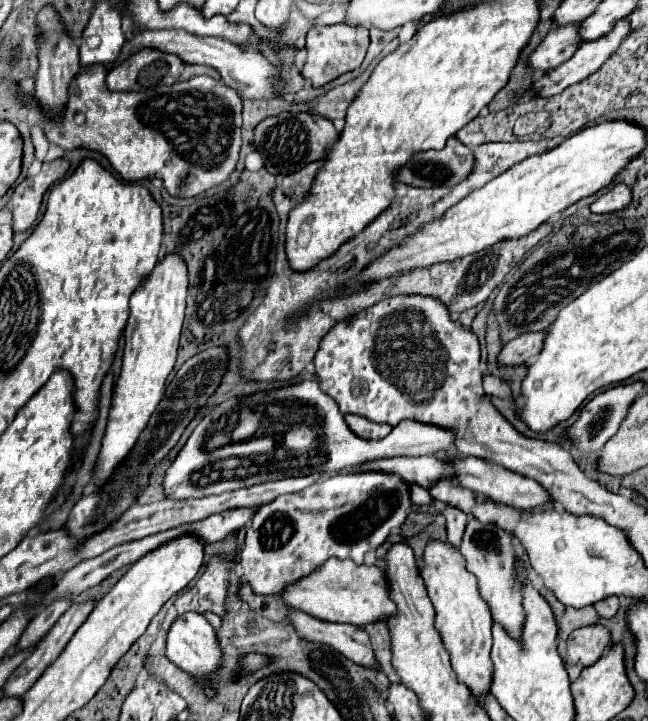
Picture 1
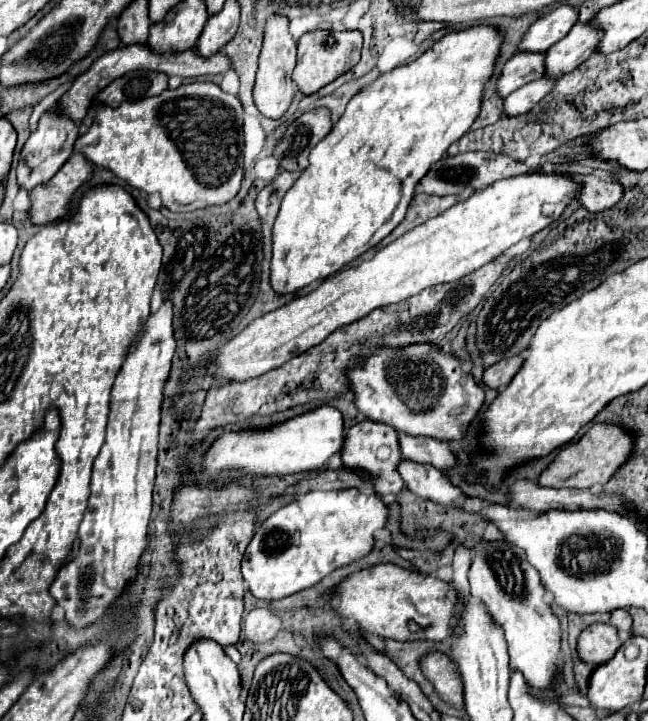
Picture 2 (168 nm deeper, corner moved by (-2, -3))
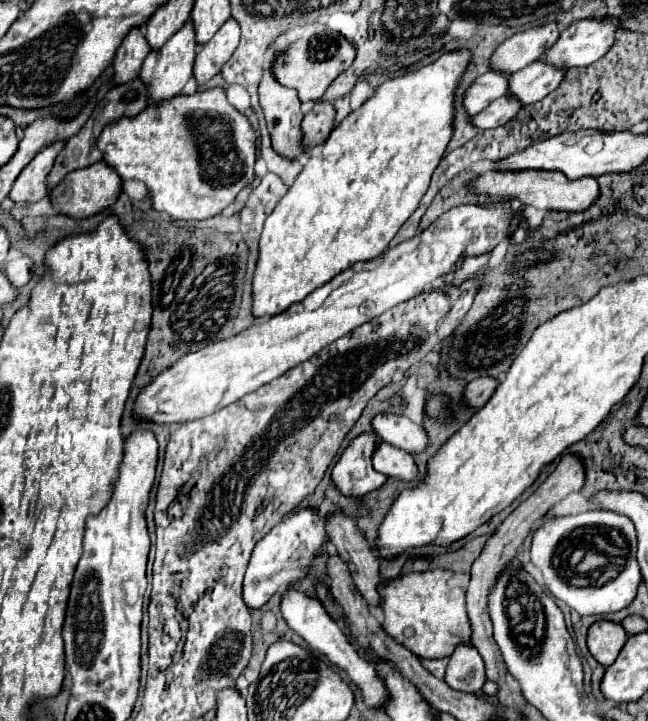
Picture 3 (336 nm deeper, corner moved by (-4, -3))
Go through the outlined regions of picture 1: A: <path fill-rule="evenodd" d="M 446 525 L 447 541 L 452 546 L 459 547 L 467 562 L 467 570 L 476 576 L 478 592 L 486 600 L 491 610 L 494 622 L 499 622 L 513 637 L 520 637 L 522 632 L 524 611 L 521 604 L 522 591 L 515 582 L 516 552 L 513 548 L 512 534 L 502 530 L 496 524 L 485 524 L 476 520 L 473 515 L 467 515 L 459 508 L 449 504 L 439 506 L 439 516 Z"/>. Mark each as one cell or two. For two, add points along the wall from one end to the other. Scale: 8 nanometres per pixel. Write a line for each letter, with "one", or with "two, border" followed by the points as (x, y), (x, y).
A: two, border (469, 516), (464, 531), (459, 546)

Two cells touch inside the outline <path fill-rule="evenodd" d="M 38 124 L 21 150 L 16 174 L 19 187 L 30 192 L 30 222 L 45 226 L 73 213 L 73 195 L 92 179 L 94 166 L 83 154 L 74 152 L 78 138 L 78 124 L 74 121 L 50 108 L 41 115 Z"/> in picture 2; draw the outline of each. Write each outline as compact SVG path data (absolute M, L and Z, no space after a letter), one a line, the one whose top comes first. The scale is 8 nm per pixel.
M54 108L46 110L39 119L36 131L30 132L27 142L21 150L17 167L17 183L19 187L32 191L37 185L44 185L55 173L65 165L74 152L75 140L78 138L78 124L58 114Z
M73 152L52 179L30 191L30 222L45 226L73 213L73 195L92 179L93 170L92 162L83 154Z

